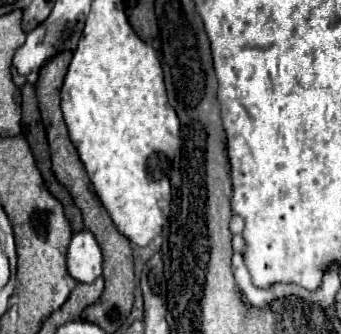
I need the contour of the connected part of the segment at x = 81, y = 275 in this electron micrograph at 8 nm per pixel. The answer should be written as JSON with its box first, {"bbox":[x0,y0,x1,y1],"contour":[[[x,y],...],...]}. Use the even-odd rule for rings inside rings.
{"bbox":[68,232,102,282],"contour":[[[76,232],[68,246],[68,272],[78,282],[94,282],[102,274],[102,252],[92,232]]]}

